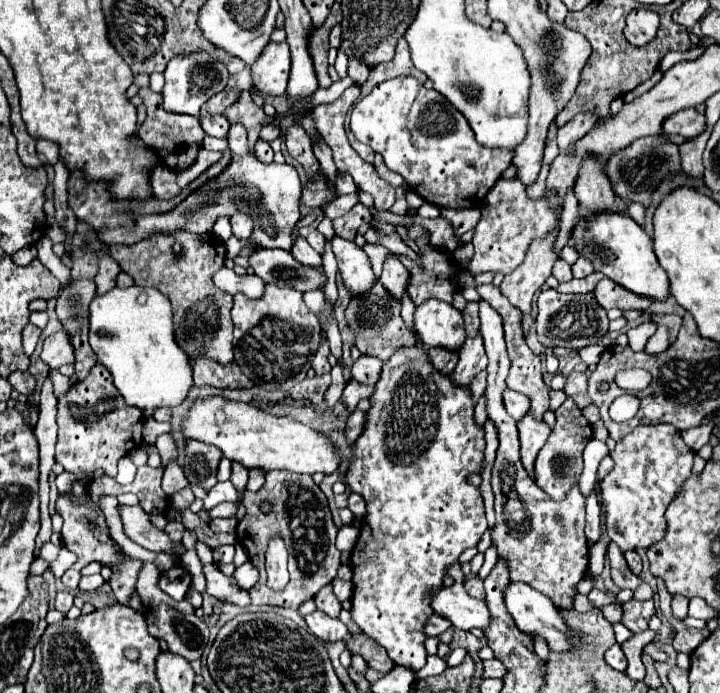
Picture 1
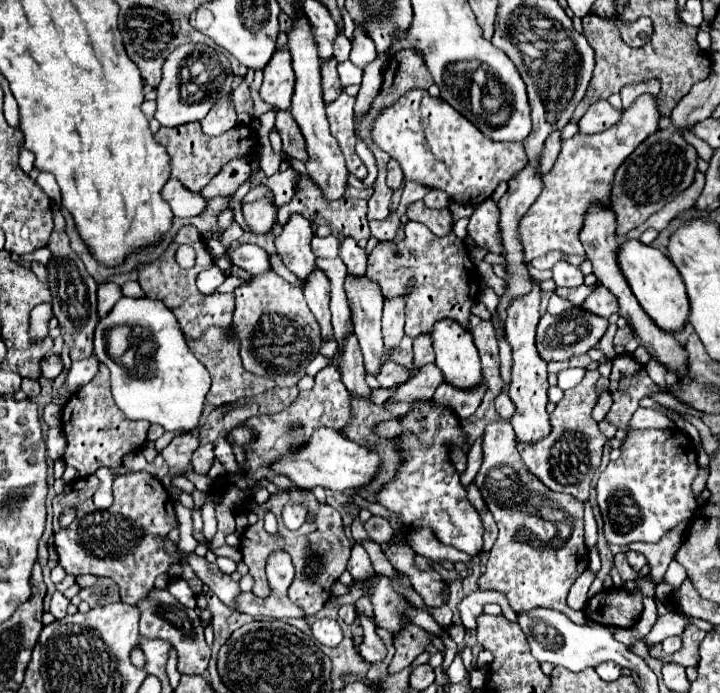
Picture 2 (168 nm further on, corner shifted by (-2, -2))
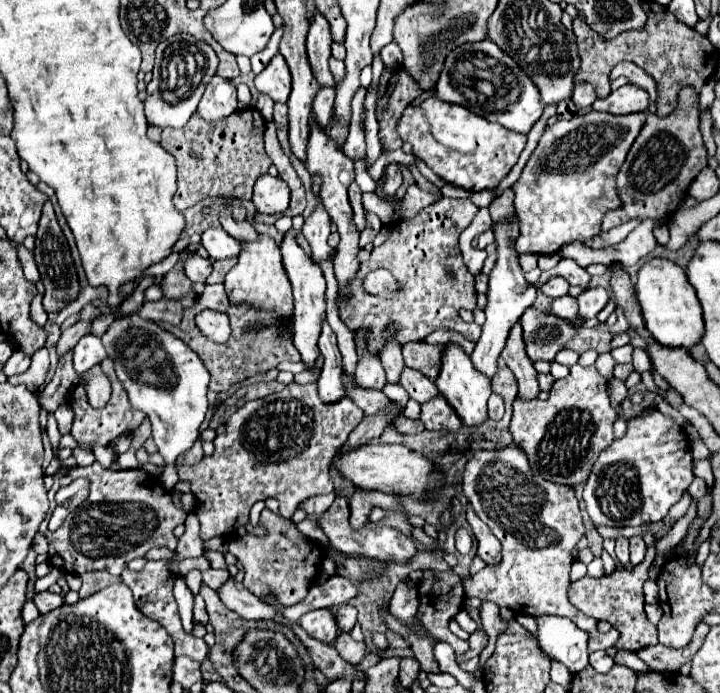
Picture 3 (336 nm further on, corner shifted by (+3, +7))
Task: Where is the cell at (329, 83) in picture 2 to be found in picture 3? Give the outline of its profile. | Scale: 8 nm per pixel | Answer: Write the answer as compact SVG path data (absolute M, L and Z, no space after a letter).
M319 87L315 101L313 101L313 113L317 123L327 129L329 127L329 117L331 117L331 109L333 109L333 101L335 101L335 87Z

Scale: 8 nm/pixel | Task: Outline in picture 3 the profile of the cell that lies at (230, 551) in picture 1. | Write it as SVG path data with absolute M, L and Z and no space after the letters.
M209 569L209 571L203 571L203 583L207 583L211 589L219 589L229 577L229 571L227 569Z

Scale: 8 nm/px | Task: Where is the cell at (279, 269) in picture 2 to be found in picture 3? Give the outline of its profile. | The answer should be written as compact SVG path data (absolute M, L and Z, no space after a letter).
M225 209L221 213L221 225L231 237L235 237L239 241L257 241L259 239L259 233L253 229L253 225L249 221L233 221L229 209Z

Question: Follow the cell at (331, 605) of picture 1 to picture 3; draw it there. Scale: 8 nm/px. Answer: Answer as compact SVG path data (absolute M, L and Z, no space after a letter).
M341 605L337 611L337 625L349 633L355 625L355 617L357 617L357 609L353 605Z

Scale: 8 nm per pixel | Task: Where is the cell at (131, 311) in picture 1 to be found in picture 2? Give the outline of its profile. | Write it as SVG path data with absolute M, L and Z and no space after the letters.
M120 298L112 312L98 322L96 334L94 334L94 354L102 364L106 364L112 372L116 372L118 364L108 356L106 342L108 334L114 326L142 326L150 328L156 342L156 352L148 360L148 378L134 378L132 382L112 382L112 396L118 404L118 408L130 418L130 420L148 420L160 424L166 432L182 432L188 434L200 424L200 416L204 412L206 394L210 390L210 374L208 368L190 352L184 334L180 332L180 326L176 324L176 316L160 304L160 300L152 298Z

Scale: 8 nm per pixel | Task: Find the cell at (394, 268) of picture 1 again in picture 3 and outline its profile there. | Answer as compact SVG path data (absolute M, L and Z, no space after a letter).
M391 339L387 343L383 343L383 351L379 351L379 357L381 357L381 363L385 367L387 381L397 383L401 369L403 369L403 355L401 355L399 343L391 343Z

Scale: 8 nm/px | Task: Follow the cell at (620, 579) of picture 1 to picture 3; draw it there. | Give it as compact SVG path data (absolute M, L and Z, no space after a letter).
M619 537L615 553L617 553L617 559L619 559L621 565L629 565L629 539Z

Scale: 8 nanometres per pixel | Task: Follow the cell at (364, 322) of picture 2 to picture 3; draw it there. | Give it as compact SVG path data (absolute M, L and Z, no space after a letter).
M355 331L355 351L357 351L357 367L355 379L361 387L381 389L385 385L385 371L379 363L379 355L371 355L367 351L367 331Z

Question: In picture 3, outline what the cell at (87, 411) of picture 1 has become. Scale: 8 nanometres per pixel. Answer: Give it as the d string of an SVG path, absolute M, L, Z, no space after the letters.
M103 359L103 361L99 363L99 367L101 367L103 373L109 377L111 387L113 387L111 399L109 399L109 403L107 403L105 407L95 409L95 407L89 405L89 401L87 401L87 385L85 385L85 383L75 385L73 391L71 391L71 395L69 395L69 405L71 405L73 413L75 413L75 421L73 421L73 427L71 427L71 435L73 435L75 441L77 441L77 447L73 449L73 457L77 459L77 465L79 465L79 467L91 465L91 463L95 461L95 457L93 457L93 447L95 447L95 445L113 443L119 435L135 431L135 429L141 425L141 421L145 419L145 415L143 415L141 411L137 411L137 409L131 411L131 405L129 405L129 401L127 401L127 393L125 393L125 389L121 387L119 379L115 377L113 361L111 361L111 359Z

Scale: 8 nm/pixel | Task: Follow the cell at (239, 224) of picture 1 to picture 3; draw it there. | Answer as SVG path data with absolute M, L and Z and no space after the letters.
M261 175L253 187L253 205L263 215L283 215L289 207L289 187L283 179Z

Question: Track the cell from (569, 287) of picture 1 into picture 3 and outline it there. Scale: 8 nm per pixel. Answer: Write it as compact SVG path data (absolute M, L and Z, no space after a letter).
M551 277L543 287L543 293L547 295L547 297L561 297L561 295L567 295L567 291L569 291L569 283L563 279L563 277Z

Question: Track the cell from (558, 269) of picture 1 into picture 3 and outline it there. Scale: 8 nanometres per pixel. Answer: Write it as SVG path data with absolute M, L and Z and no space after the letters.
M561 259L553 269L543 271L537 283L532 283L532 285L538 288L547 282L547 279L551 279L555 275L567 279L571 285L581 285L583 289L589 287L589 279L591 279L591 275L581 265L577 265L573 259Z

